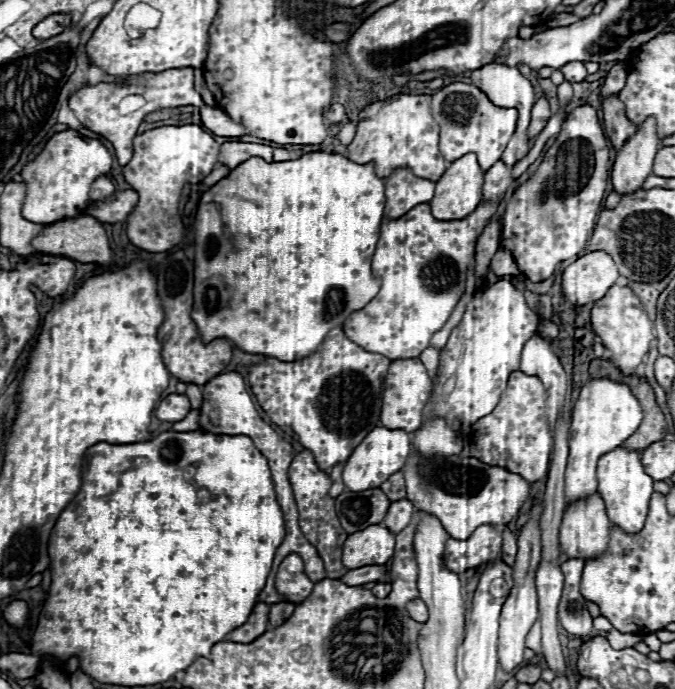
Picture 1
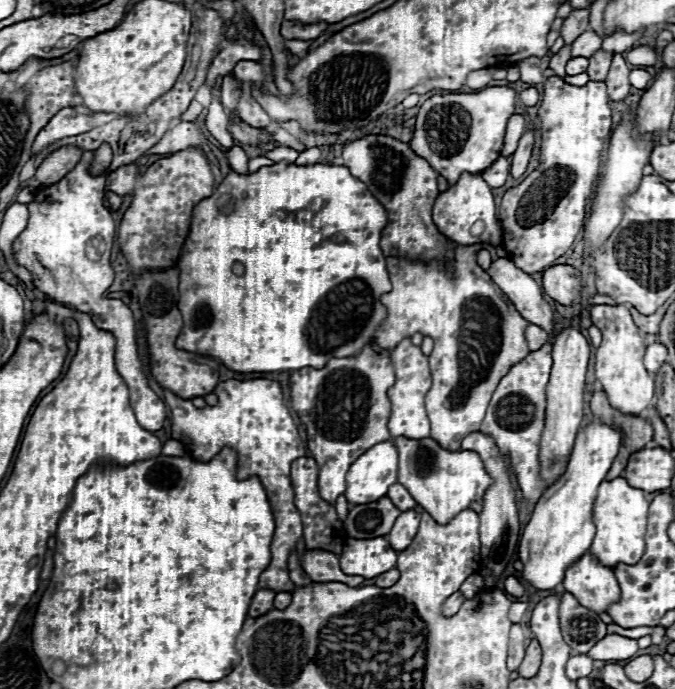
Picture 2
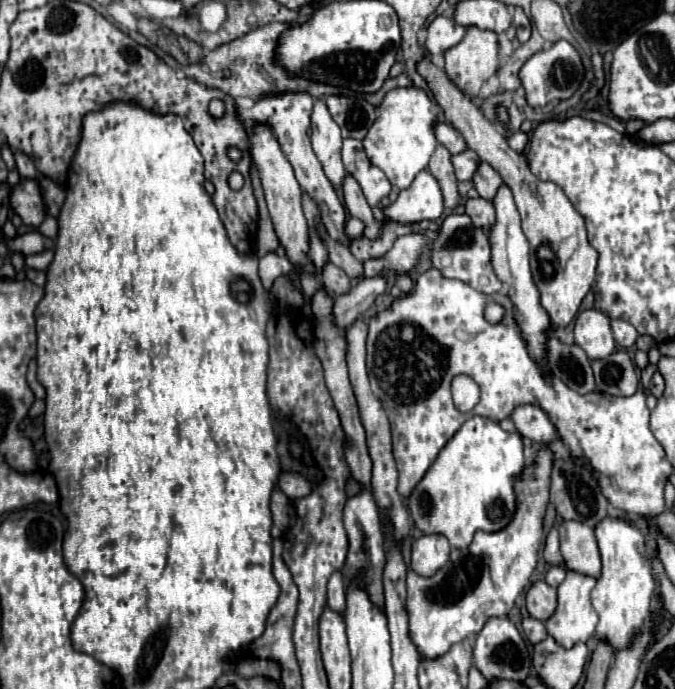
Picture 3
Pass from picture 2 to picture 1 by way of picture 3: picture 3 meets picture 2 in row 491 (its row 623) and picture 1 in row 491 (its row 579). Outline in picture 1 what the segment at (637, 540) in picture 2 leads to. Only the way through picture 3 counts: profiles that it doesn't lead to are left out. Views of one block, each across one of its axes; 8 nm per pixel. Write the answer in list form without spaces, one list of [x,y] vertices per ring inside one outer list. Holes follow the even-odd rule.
[[[618,446],[618,450],[602,454],[602,458],[598,460],[598,492],[606,504],[612,524],[620,526],[628,534],[636,534],[642,530],[648,514],[648,502],[654,492],[654,480],[644,472],[640,458],[640,450],[626,450],[626,446]]]

